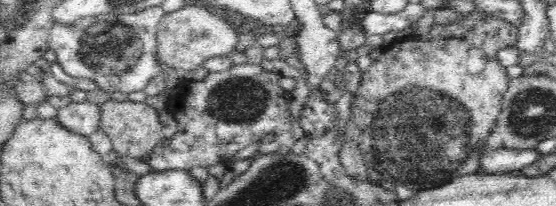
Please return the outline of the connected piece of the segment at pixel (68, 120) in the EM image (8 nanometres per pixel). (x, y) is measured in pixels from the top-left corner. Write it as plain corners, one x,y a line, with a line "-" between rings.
87,100
83,102
73,101
69,103
69,106
61,108
56,118
67,129
90,137
101,126
102,106

